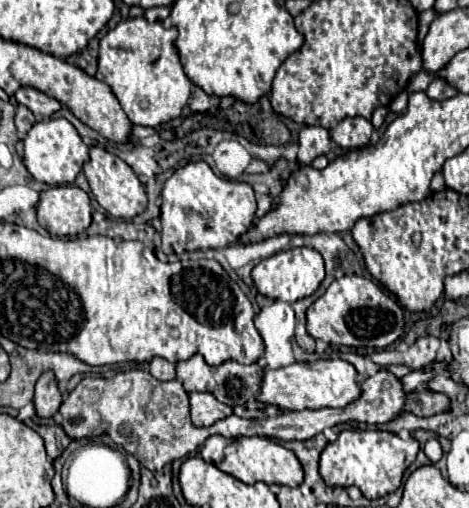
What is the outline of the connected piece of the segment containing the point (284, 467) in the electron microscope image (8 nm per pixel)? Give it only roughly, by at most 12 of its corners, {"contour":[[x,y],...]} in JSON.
{"contour":[[209,436],[201,458],[233,478],[299,486],[297,456],[271,438]]}

